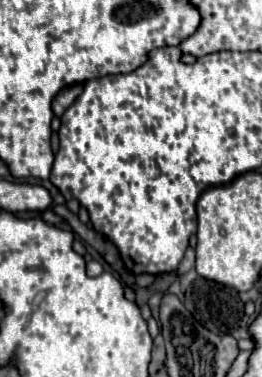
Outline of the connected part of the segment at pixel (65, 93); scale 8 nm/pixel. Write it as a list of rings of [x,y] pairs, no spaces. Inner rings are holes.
[[[73,84],[73,86],[63,88],[63,90],[53,98],[53,112],[55,112],[55,116],[61,116],[61,114],[79,98],[81,92],[83,92],[83,84]]]

